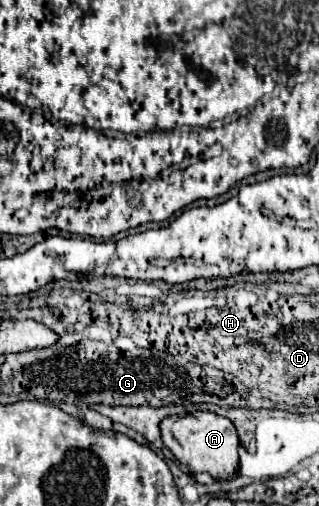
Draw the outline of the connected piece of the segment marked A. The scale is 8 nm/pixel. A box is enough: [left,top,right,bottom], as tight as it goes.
[160,411,238,479]

